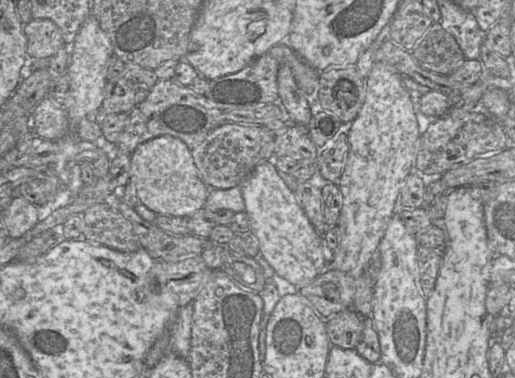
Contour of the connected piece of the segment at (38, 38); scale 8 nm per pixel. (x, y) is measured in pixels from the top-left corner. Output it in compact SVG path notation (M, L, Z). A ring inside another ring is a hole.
M30 19L22 25L25 57L50 59L64 46L61 33L49 19Z

